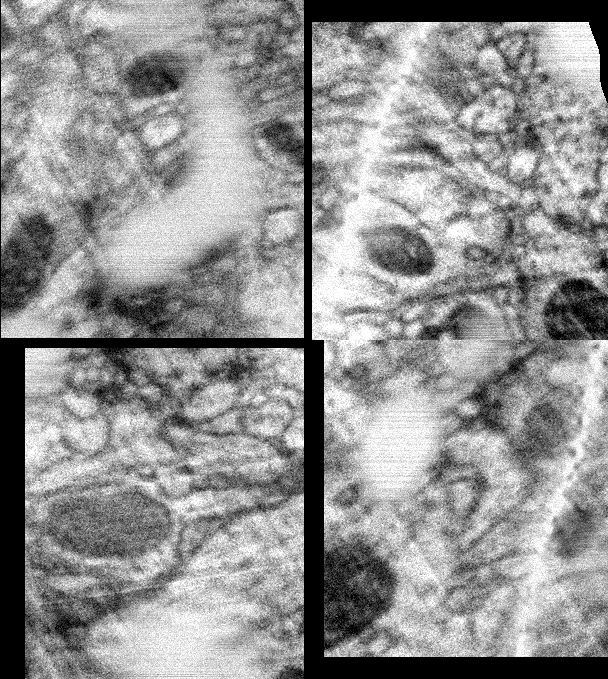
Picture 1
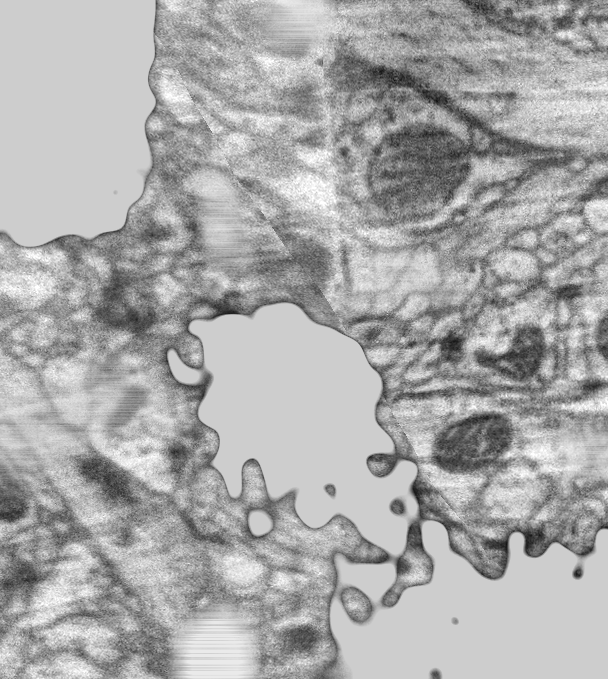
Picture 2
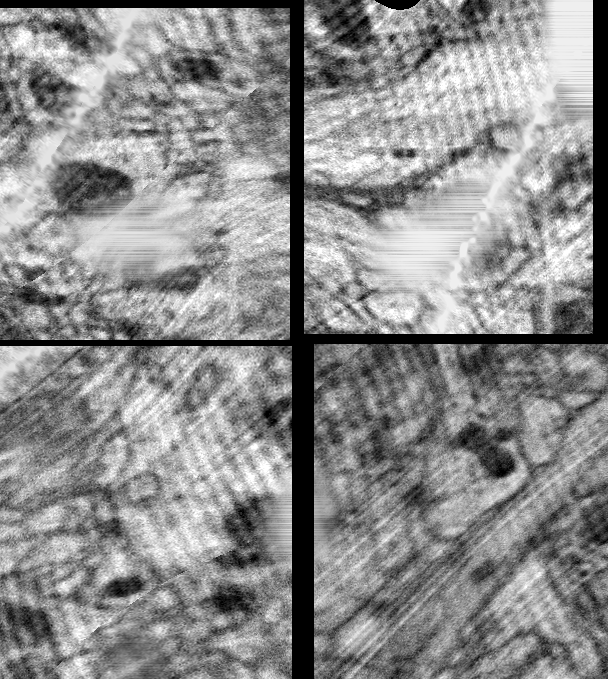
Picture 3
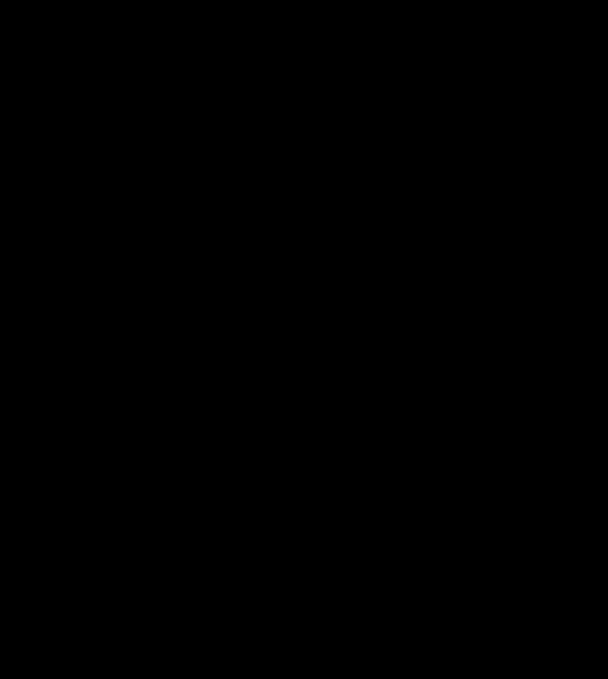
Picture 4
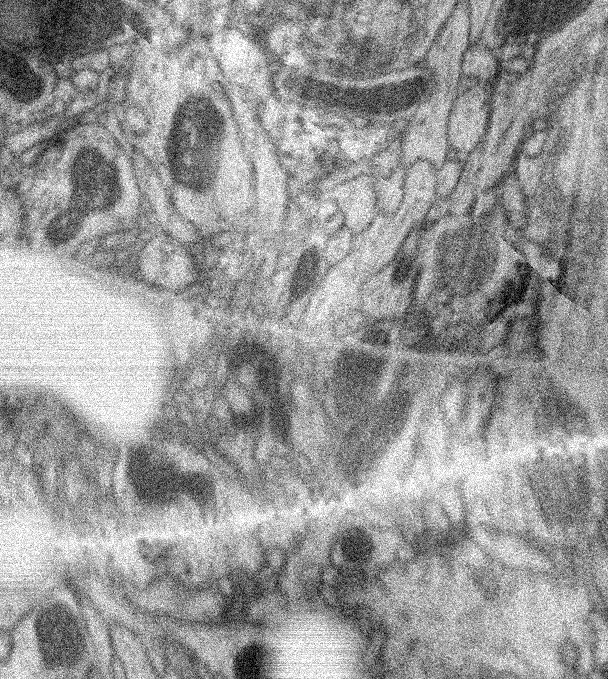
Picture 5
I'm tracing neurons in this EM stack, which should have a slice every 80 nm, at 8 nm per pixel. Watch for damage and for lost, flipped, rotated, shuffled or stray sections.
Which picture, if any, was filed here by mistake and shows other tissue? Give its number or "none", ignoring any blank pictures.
none

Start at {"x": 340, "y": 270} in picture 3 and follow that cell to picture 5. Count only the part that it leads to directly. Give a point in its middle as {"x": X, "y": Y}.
{"x": 468, "y": 119}

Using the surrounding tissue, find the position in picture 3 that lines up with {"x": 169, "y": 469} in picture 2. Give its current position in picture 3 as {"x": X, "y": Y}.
{"x": 435, "y": 520}

